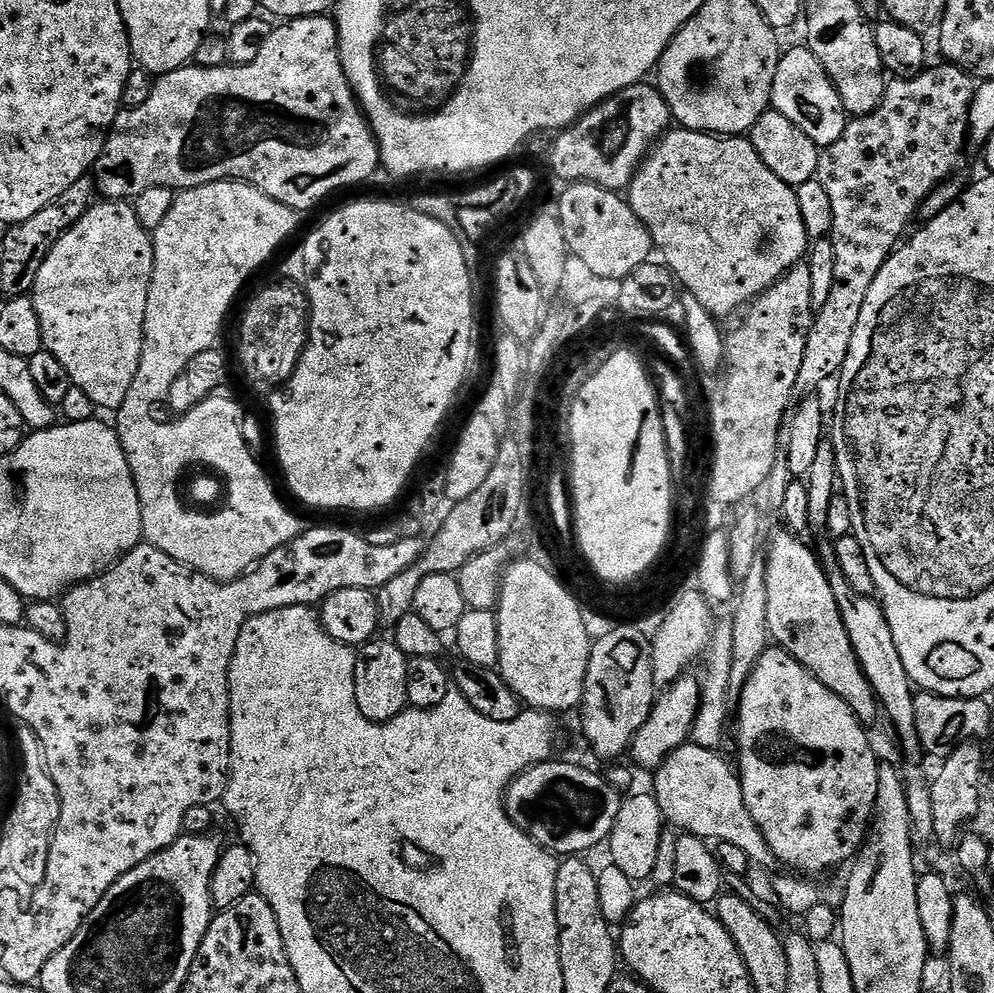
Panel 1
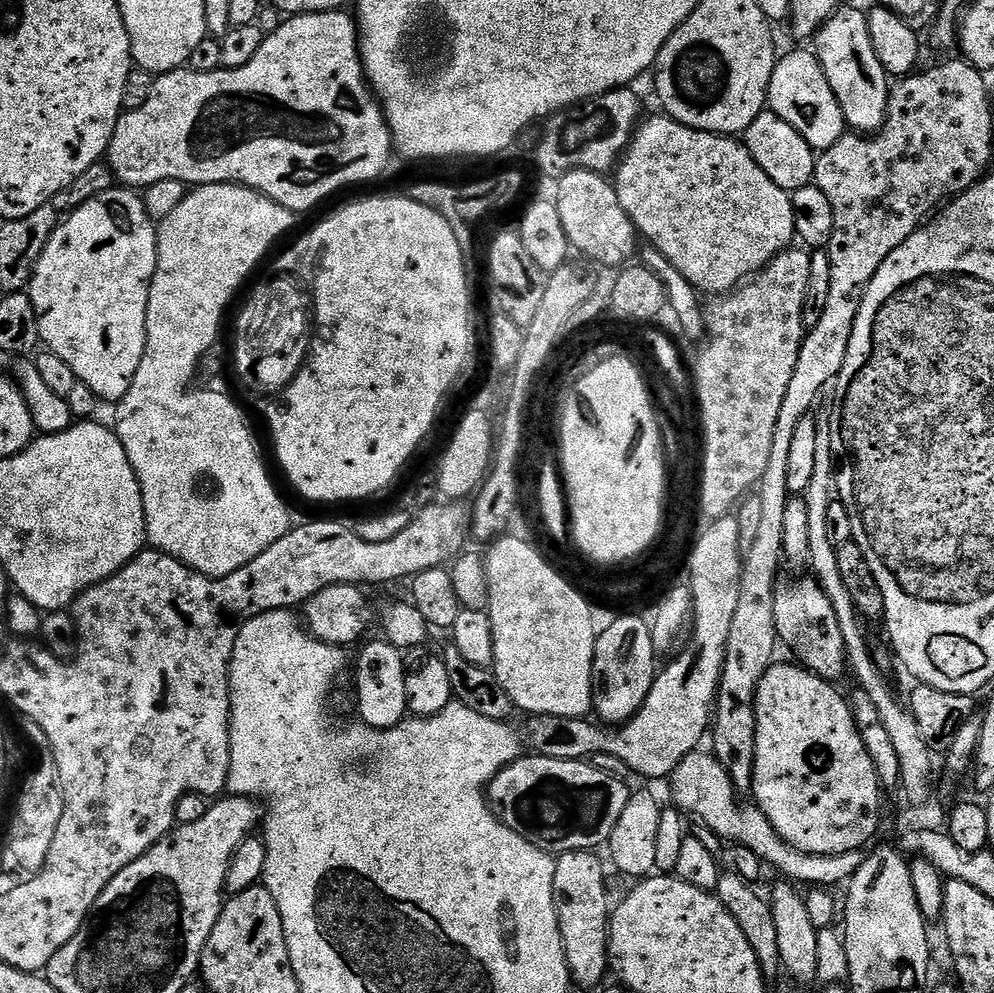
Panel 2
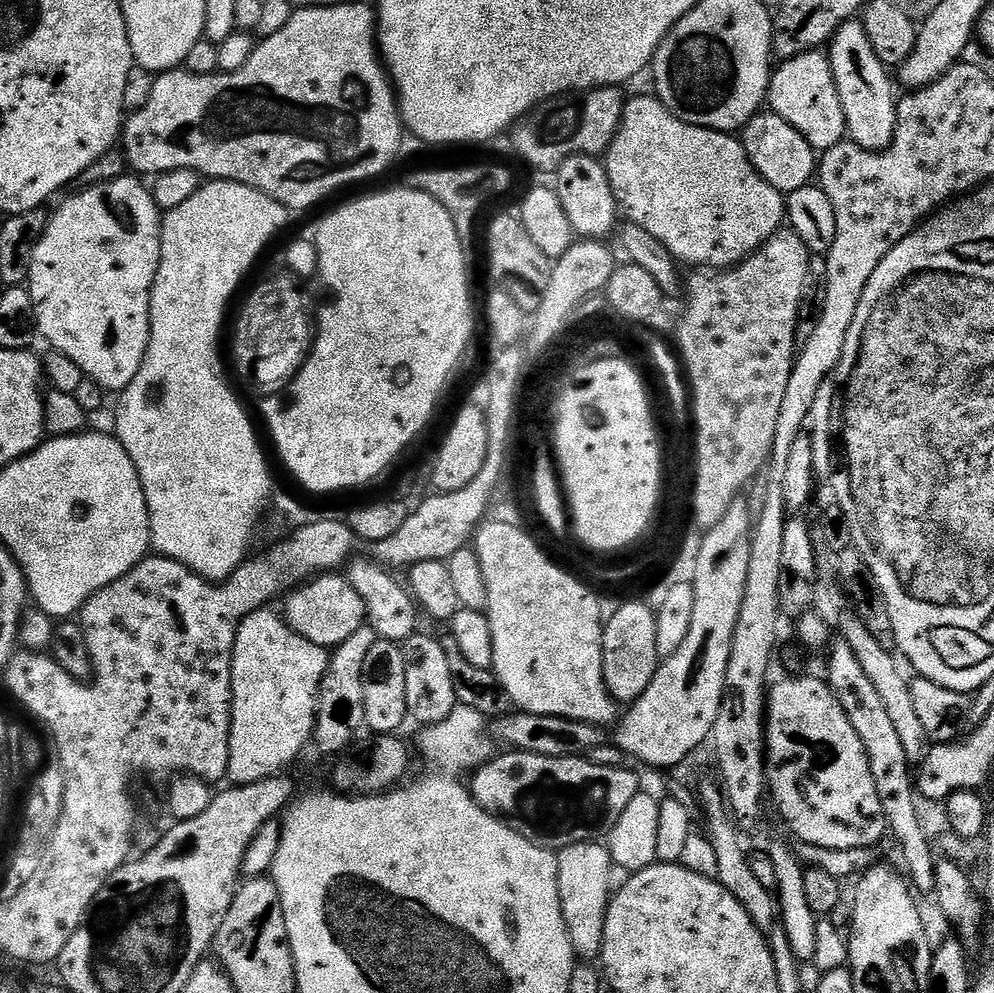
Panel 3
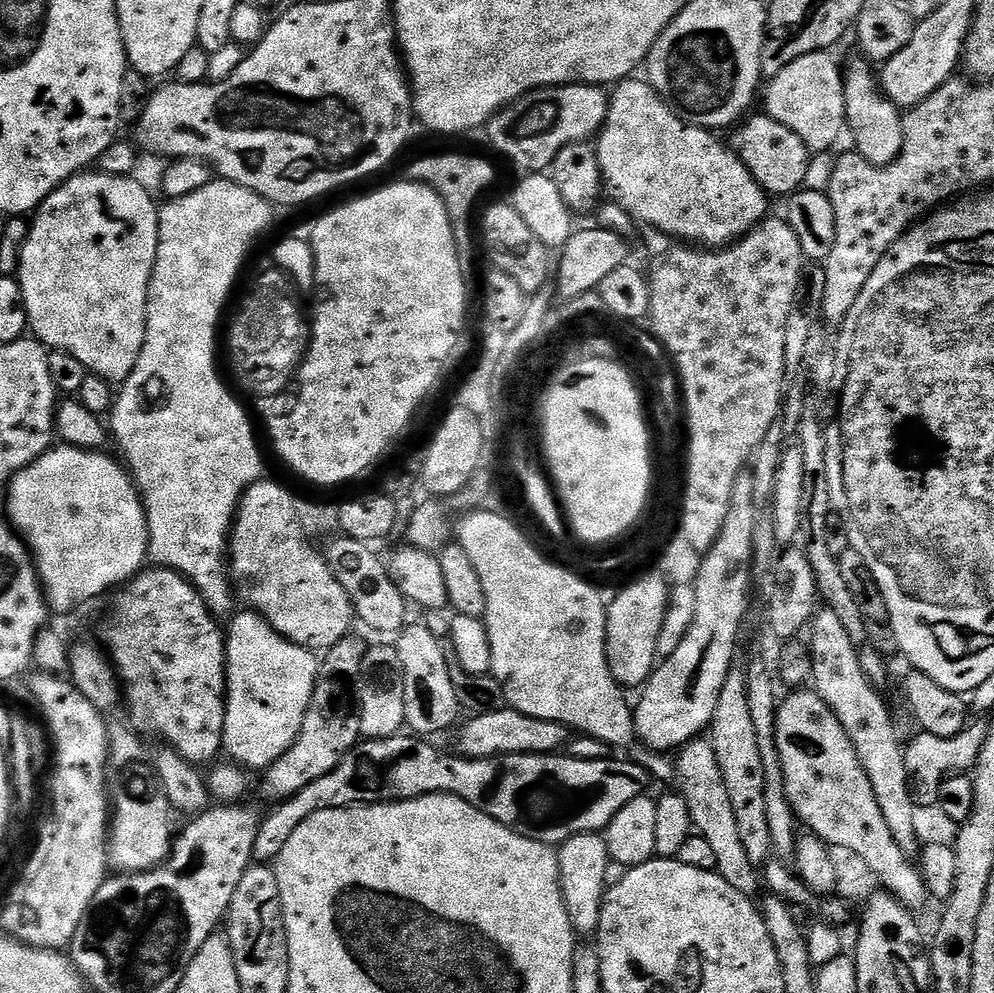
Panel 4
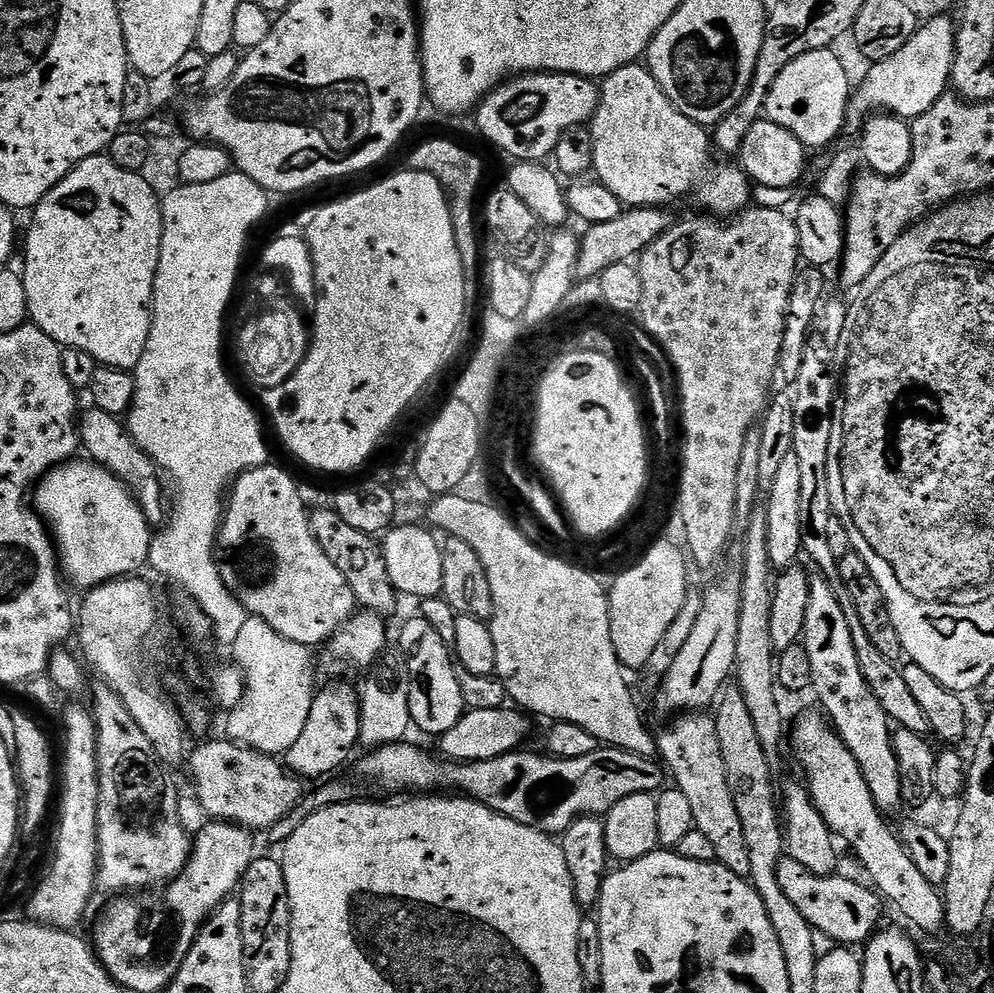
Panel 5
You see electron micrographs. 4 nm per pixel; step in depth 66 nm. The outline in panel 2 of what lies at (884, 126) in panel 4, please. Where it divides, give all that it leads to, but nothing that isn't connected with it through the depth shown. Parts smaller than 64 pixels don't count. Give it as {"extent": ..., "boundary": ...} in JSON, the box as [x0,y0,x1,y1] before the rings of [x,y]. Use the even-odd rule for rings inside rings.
{"extent":[814,6,890,134],"boundary":[[[850,6],[840,7],[821,26],[814,37],[814,43],[816,43],[814,54],[820,60],[822,70],[826,74],[826,82],[830,82],[830,90],[834,90],[835,97],[842,108],[845,125],[862,134],[874,134],[885,122],[890,77],[882,62],[878,62],[878,54],[874,54],[874,46],[870,43],[867,15]]]}

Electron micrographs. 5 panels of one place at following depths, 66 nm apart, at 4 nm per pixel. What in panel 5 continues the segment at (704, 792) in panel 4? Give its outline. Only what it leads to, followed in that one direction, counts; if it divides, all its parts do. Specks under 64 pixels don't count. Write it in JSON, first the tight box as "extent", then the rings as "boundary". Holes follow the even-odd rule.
{"extent":[656,714,750,878],"boundary":[[[684,714],[673,720],[676,721],[664,733],[656,736],[659,759],[671,783],[686,794],[694,813],[695,831],[701,832],[714,846],[716,860],[734,870],[734,874],[747,878],[750,874],[750,850],[742,834],[738,806],[734,806],[736,796],[730,794],[726,762],[722,762],[722,750],[718,746],[716,721],[708,714]]]}

